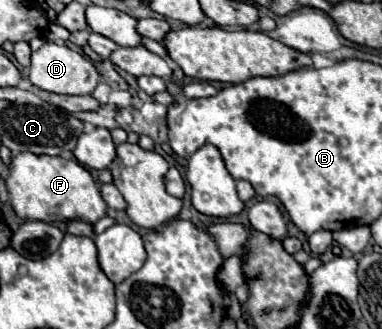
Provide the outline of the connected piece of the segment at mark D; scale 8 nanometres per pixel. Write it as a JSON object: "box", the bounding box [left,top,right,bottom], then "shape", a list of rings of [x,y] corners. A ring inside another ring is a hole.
{"box":[29,42,101,94],"shape":[[[45,42],[37,52],[31,54],[29,66],[29,80],[39,86],[41,90],[55,92],[55,94],[91,94],[99,84],[101,76],[93,62],[67,46],[59,46],[55,42]]]}

